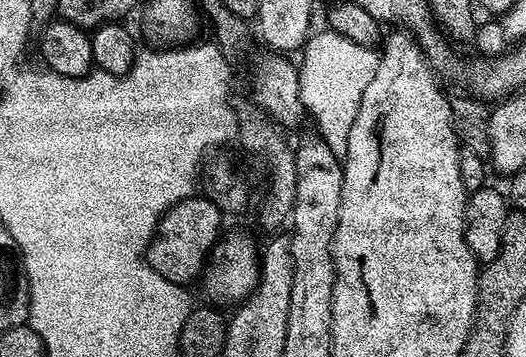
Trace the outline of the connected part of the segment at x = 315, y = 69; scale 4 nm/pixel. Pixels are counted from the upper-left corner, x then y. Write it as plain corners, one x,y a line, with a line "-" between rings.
329,29
311,34
306,46
300,52
302,63
298,67
300,101
306,107
306,114
318,126
317,134
332,149
332,153
345,156
348,149
348,133
352,133
352,121
360,113
360,101
364,89
376,74
379,52
374,47
358,45
340,37
340,33

